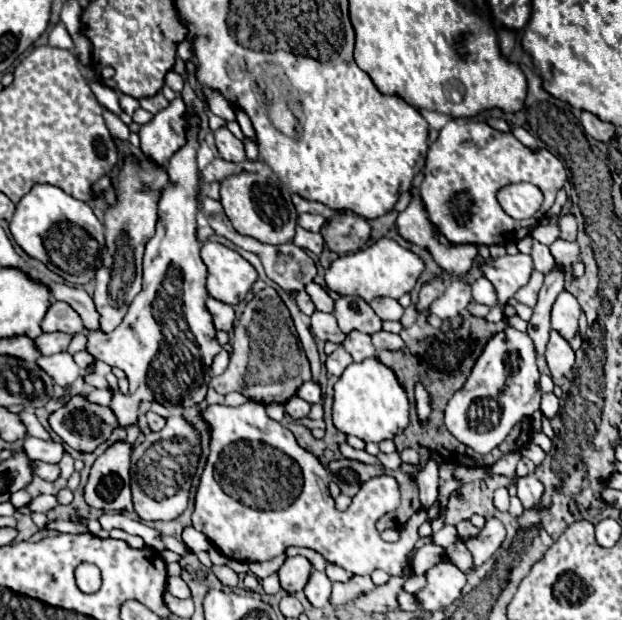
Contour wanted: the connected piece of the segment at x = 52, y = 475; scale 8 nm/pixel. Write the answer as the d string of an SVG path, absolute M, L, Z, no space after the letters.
M32 461L32 467L34 467L34 473L46 481L56 481L58 475L60 475L60 469L58 465L52 465L52 463L44 463L44 461Z

